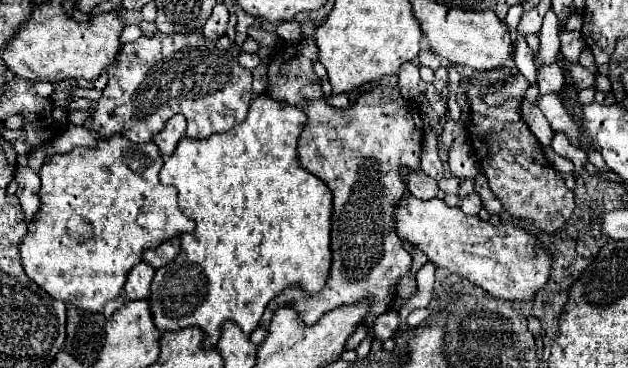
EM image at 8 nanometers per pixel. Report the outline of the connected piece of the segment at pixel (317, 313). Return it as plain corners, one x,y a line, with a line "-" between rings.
303,21
303,39
299,43
287,43
281,49
283,63
279,69
269,69
267,91
273,99
287,101
303,109
309,117
299,137
299,161
333,191
331,275
325,287
307,297
307,301
283,301
283,297
271,299
261,317
261,327
269,327
275,309
287,303
295,305
295,309
301,311
303,321
311,325
319,321
325,311
339,305
359,303
367,295
373,297
373,303
369,305
363,323
373,323
389,309
399,279
411,269
411,253
403,249
395,235
395,215
391,215
391,207
395,207
395,199
405,191
399,167
405,165
413,171
419,169
423,139
419,105
405,99
399,89
381,85
363,93
363,97
347,109
335,109
329,105
321,91
321,79
313,71
315,61
319,61
315,27
319,27
315,21

